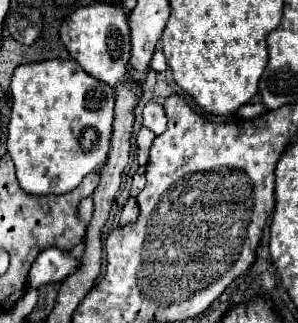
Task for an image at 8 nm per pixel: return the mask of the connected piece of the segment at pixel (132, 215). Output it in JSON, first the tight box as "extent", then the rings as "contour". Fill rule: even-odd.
{"extent":[119,198,138,227],"contour":[[[130,198],[130,200],[126,202],[126,206],[122,208],[119,227],[130,224],[130,222],[136,222],[136,218],[138,218],[138,204],[136,204],[136,198]]]}

